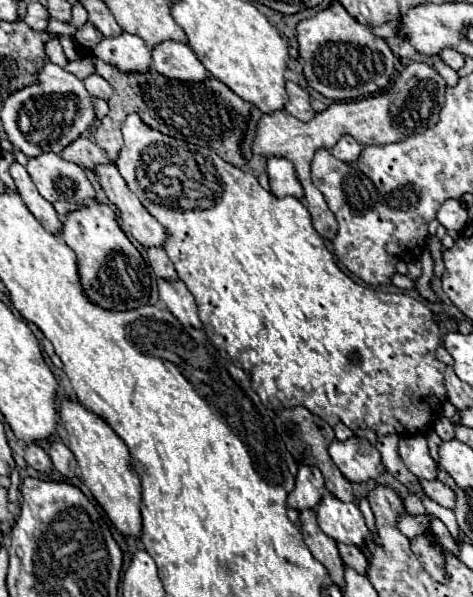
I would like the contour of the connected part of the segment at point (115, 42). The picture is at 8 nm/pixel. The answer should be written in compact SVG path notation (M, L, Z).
M130 33L104 39L94 49L94 55L122 73L148 73L152 65L152 55L146 43Z

